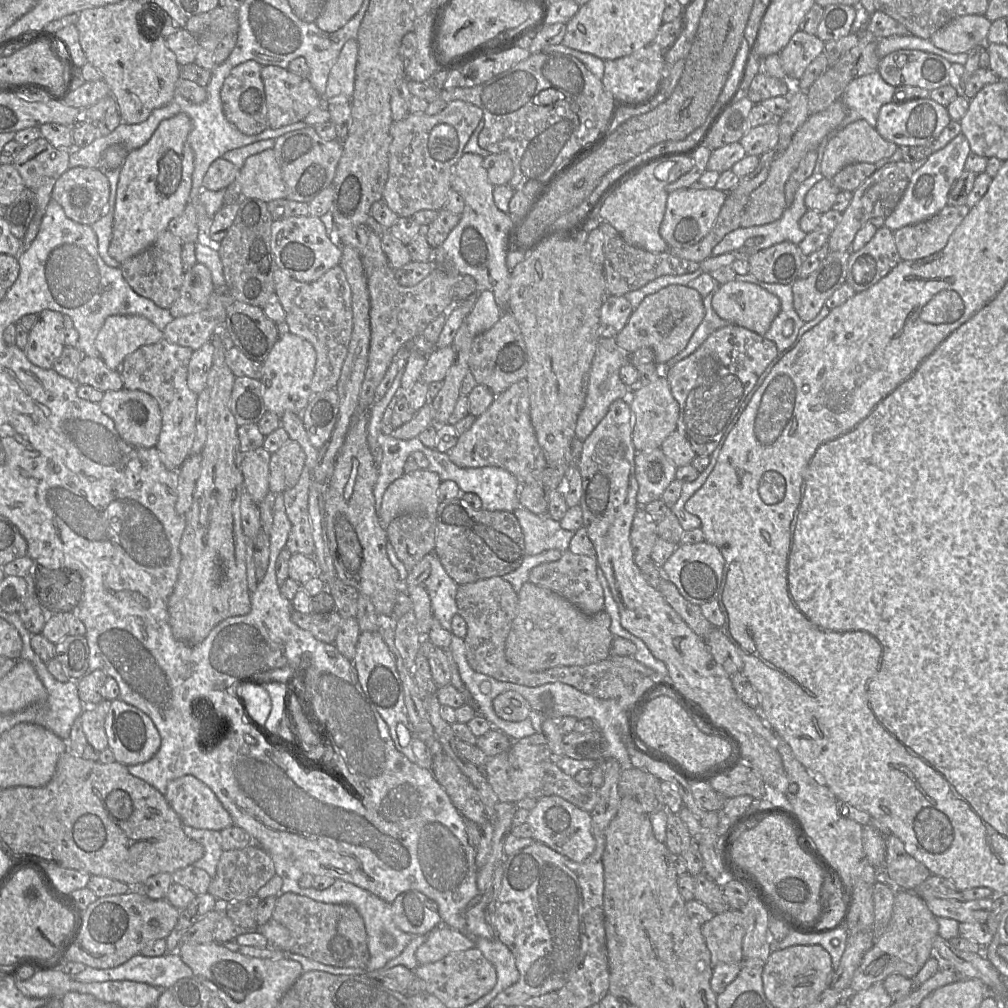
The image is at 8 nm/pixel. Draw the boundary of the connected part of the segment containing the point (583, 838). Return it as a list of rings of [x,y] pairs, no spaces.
[[[547,796],[537,800],[536,806],[529,812],[527,823],[533,830],[534,841],[547,845],[574,862],[583,862],[596,848],[591,813],[559,796]]]

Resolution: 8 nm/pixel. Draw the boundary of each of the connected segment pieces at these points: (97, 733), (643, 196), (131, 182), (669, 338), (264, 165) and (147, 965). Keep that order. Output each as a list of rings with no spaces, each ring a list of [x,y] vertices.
[[[101,701],[95,706],[84,706],[79,719],[88,744],[100,752],[108,747],[104,730],[104,721],[108,710],[108,703]]]
[[[676,156],[642,169],[604,200],[599,209],[600,221],[612,225],[633,246],[651,253],[669,251],[670,246],[660,234],[667,204],[667,186],[688,173],[693,165],[692,157]]]
[[[178,113],[172,118],[163,120],[147,143],[132,150],[126,157],[117,184],[113,235],[108,249],[109,255],[116,261],[123,263],[150,247],[162,232],[168,230],[169,222],[180,216],[190,203],[194,170],[194,154],[187,140],[190,131],[189,116]]]
[[[672,284],[647,295],[639,306],[633,309],[626,325],[616,335],[615,342],[625,354],[632,354],[644,347],[651,348],[654,362],[659,366],[665,365],[686,347],[704,317],[701,294],[691,287]]]
[[[274,148],[248,157],[240,168],[236,181],[245,197],[260,199],[266,203],[286,198],[286,186]]]
[[[167,952],[157,957],[137,954],[114,968],[96,969],[86,966],[83,971],[70,976],[79,982],[128,980],[169,989],[182,978],[192,978],[193,972],[177,953]]]

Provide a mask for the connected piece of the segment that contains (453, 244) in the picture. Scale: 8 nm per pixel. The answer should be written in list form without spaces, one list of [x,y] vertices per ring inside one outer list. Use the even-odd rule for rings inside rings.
[[[464,153],[456,163],[451,174],[451,187],[464,199],[464,209],[458,224],[451,230],[440,247],[434,250],[433,261],[440,268],[455,268],[460,274],[473,277],[478,289],[489,290],[502,313],[508,306],[510,271],[506,266],[508,250],[504,240],[507,230],[513,224],[510,213],[497,208],[493,199],[493,185],[483,166],[483,157]]]

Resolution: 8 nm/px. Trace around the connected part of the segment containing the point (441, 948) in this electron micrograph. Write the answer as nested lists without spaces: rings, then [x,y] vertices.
[[[440,925],[427,935],[426,941],[418,948],[416,959],[419,965],[442,960],[450,953],[476,947],[474,940],[464,933]]]

